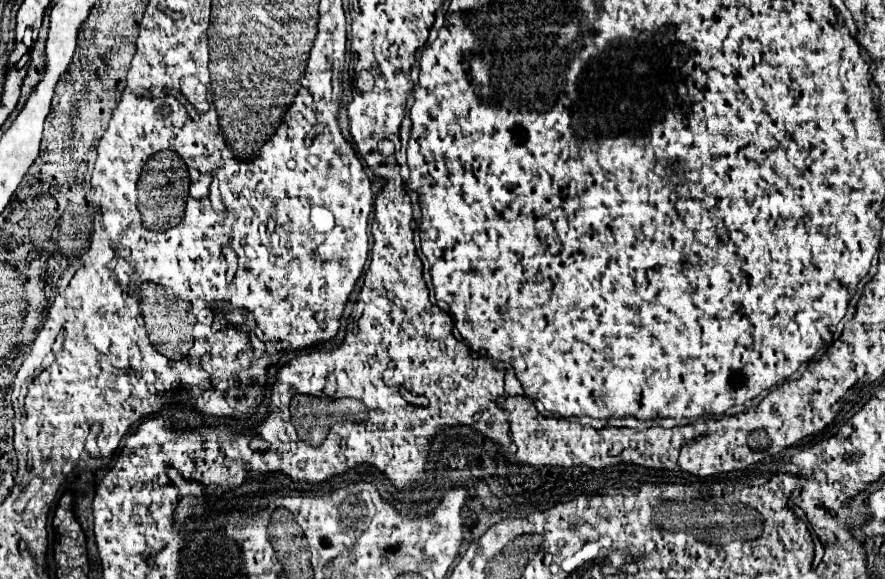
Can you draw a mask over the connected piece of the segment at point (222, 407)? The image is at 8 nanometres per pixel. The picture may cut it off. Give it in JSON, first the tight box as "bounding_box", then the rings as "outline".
{"bounding_box":[196,392,235,417],"outline":[[[202,392],[202,399],[198,399],[196,409],[202,414],[214,416],[235,417],[234,411],[228,407],[224,394],[214,394],[214,392]]]}

